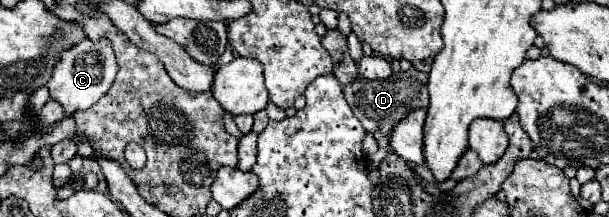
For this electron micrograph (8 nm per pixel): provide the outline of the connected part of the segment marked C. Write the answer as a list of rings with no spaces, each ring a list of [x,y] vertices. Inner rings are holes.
[[[84,38],[82,42],[74,44],[72,48],[60,54],[46,88],[50,90],[50,98],[62,104],[66,116],[74,116],[76,112],[88,110],[92,104],[96,104],[110,90],[116,74],[118,74],[118,64],[112,42],[108,38],[100,38],[96,42]]]

